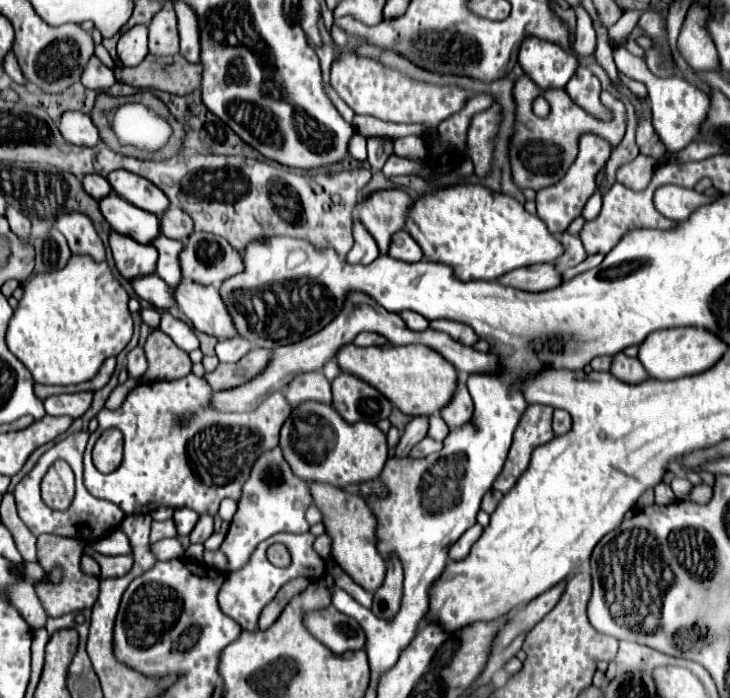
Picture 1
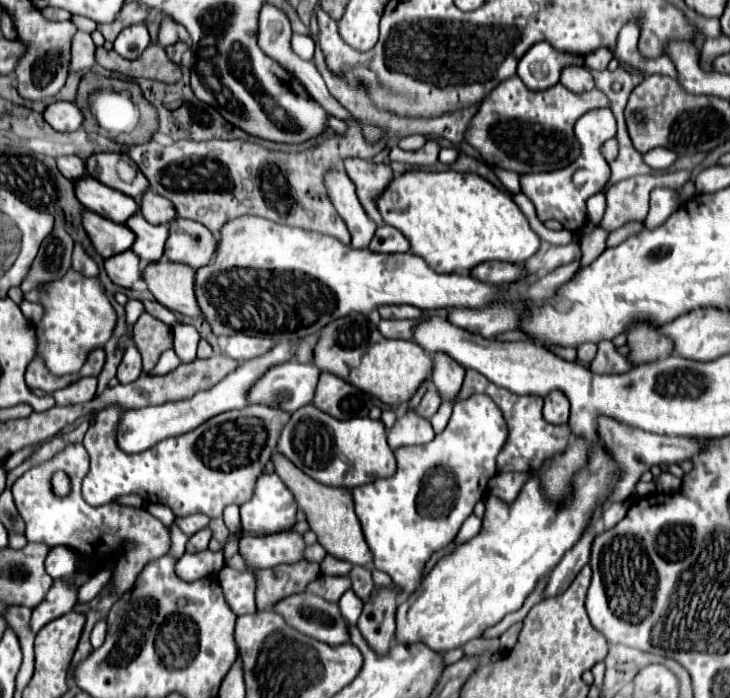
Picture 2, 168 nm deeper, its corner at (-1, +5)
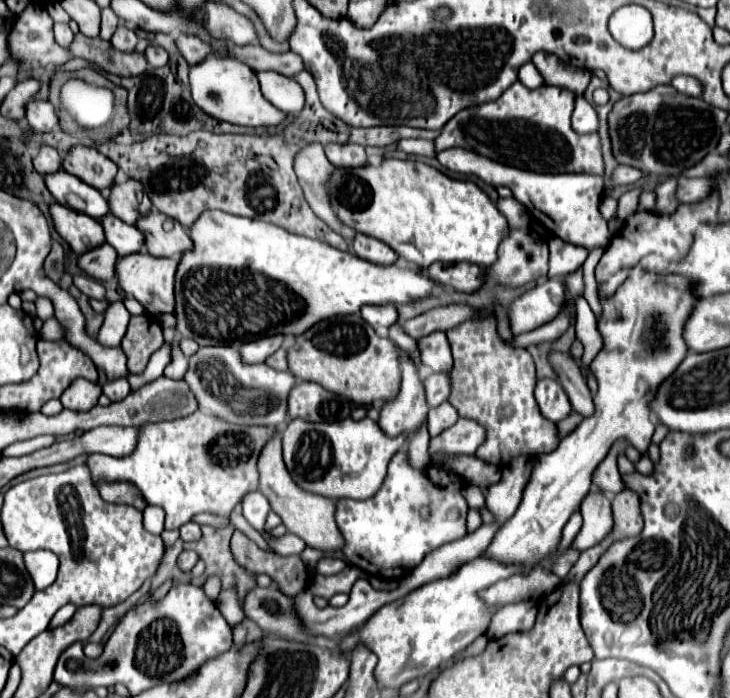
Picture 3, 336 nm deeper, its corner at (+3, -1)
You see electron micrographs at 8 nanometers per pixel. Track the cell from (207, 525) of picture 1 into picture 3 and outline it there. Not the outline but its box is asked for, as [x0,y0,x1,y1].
[178,551,198,573]

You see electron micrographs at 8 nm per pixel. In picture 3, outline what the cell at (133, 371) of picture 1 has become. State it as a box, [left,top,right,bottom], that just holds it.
[102,377,130,401]

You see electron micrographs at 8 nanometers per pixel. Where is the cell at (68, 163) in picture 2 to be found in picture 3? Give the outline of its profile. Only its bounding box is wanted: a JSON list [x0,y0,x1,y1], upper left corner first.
[34,145,62,175]

